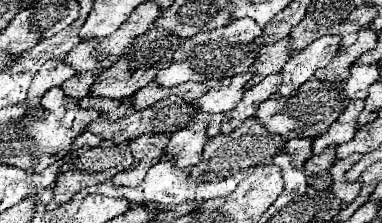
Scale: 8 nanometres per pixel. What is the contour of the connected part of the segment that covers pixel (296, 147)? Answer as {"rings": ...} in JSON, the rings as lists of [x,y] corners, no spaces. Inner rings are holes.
{"rings":[[[292,138],[286,142],[286,154],[292,156],[292,166],[302,166],[312,156],[312,138]]]}

